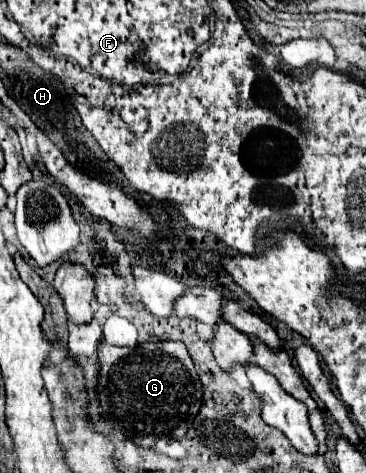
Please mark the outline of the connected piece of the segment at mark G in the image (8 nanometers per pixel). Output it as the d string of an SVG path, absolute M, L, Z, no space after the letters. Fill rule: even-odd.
M103 339L97 351L99 351L99 377L95 391L101 405L101 417L111 429L115 429L123 437L133 439L135 445L147 449L159 449L159 441L171 443L187 435L203 403L203 383L199 381L193 359L181 341L143 343L131 349L131 347L113 347Z

